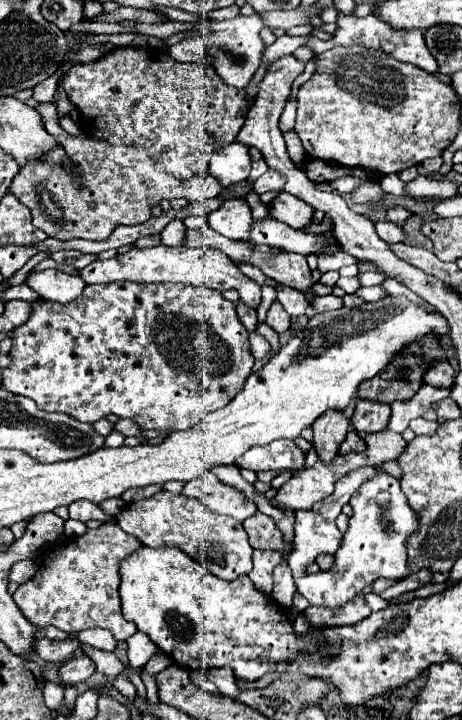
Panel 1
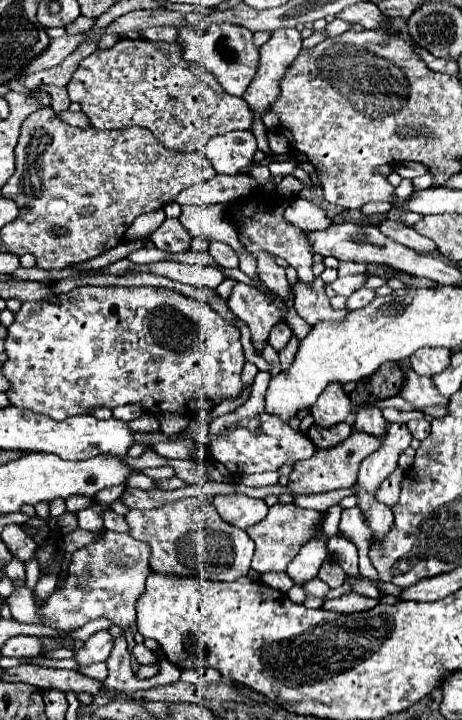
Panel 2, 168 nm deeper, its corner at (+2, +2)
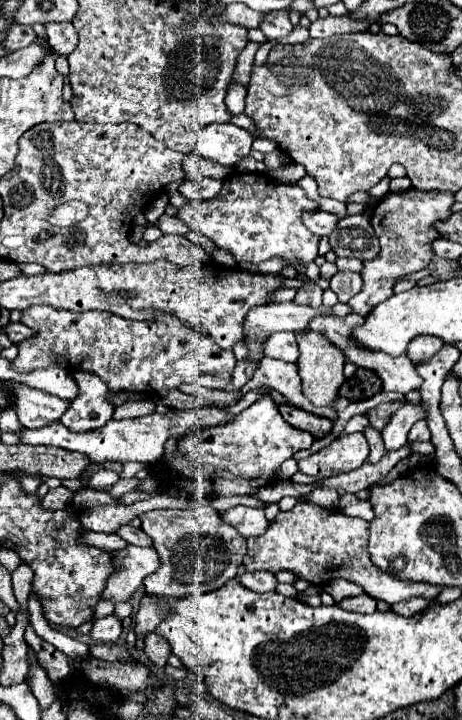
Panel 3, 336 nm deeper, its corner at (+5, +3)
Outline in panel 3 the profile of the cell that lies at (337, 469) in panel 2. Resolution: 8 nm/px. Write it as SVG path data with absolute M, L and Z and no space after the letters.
M343 433L329 447L301 459L299 471L325 479L361 467L367 461L367 455L369 445L363 433Z

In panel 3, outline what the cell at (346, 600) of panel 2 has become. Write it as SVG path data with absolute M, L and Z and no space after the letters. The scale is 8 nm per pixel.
M365 593L357 597L349 597L337 605L345 611L355 611L355 613L375 613L377 611L377 601Z

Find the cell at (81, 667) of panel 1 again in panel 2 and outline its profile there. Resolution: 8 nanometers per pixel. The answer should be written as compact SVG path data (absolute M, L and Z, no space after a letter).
M106 630L92 634L84 642L84 646L80 650L76 650L76 654L74 654L76 664L78 666L90 666L94 662L104 662L112 650L112 640L114 638Z

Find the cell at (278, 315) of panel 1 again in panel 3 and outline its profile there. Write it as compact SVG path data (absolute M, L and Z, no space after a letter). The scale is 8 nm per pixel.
M273 333L265 341L263 353L265 353L265 357L271 357L271 359L297 363L299 349L297 349L297 341L295 341L295 333Z

